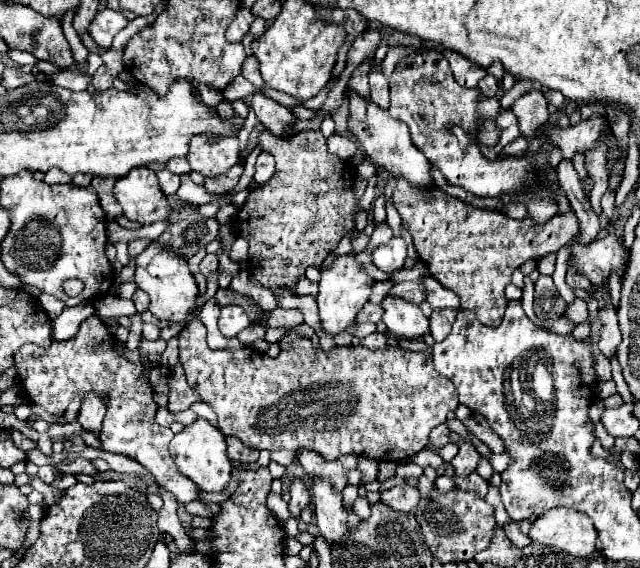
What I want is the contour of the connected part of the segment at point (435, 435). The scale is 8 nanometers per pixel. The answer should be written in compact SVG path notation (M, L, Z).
M447 425L435 427L435 431L431 431L431 445L443 447L443 445L447 445L447 443L457 443L457 441L451 441L449 433L451 433L451 429L449 429Z

